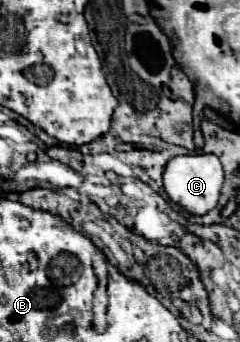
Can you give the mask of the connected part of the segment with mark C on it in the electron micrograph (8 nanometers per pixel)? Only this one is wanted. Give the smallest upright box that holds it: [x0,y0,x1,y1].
[163,155,223,215]

